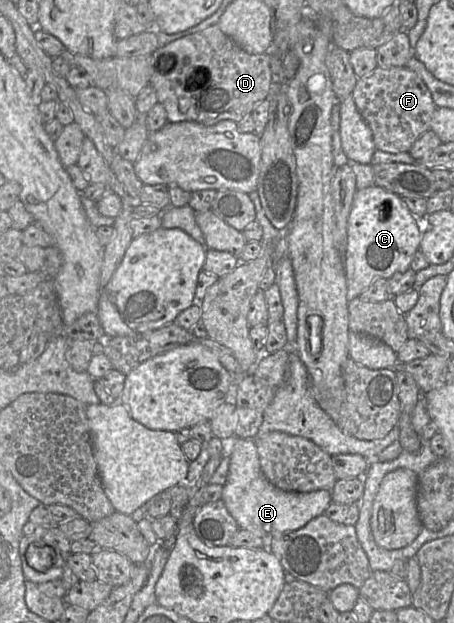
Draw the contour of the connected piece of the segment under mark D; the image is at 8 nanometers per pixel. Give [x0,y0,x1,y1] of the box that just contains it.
[149,24,273,126]

